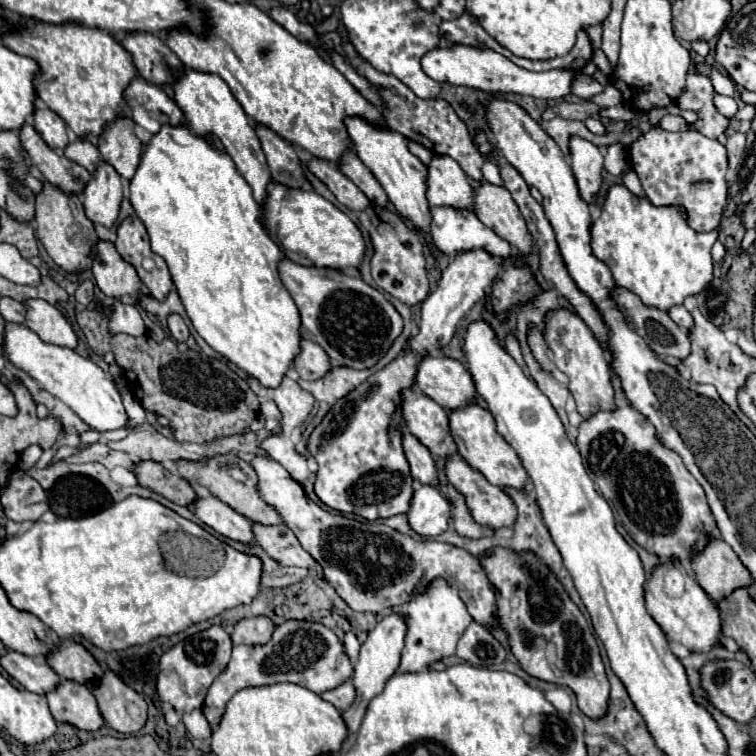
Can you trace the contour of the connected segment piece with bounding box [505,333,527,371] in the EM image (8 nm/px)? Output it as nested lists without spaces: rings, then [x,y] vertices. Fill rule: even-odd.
[[[507,333],[505,335],[505,347],[507,347],[507,351],[509,351],[509,355],[527,371],[527,367],[525,367],[525,361],[523,361],[523,357],[521,357],[521,349],[519,349],[519,343],[517,343],[517,339],[515,339],[515,335],[513,333]]]

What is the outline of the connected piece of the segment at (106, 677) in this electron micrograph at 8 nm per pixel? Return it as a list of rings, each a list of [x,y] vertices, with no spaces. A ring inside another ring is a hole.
[[[103,669],[103,675],[93,681],[91,691],[97,699],[99,711],[115,731],[121,735],[137,733],[147,721],[145,699],[127,687],[111,669]]]

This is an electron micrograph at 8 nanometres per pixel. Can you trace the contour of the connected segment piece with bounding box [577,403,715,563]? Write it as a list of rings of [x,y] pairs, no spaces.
[[[615,403],[613,411],[597,411],[579,425],[577,447],[583,457],[583,465],[595,483],[595,489],[611,507],[615,507],[617,519],[627,529],[631,539],[645,551],[655,553],[659,559],[679,559],[685,563],[689,557],[703,549],[705,533],[715,529],[715,517],[707,507],[703,487],[685,469],[679,455],[667,449],[659,439],[657,431],[647,417],[643,417],[635,407]]]

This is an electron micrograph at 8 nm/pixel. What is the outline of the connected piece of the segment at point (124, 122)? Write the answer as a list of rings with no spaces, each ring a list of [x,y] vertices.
[[[117,117],[115,121],[107,123],[97,137],[97,149],[101,159],[111,163],[115,171],[123,179],[131,179],[135,175],[135,167],[139,165],[141,155],[141,141],[135,137],[135,121],[131,117]]]

